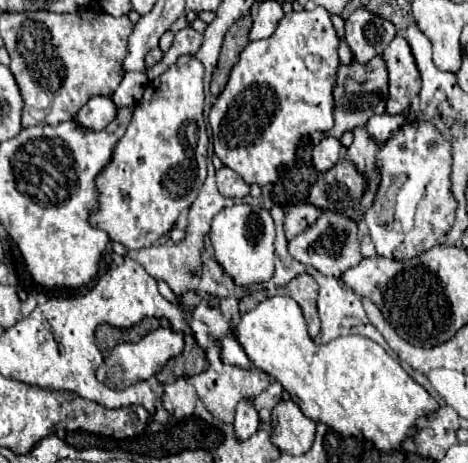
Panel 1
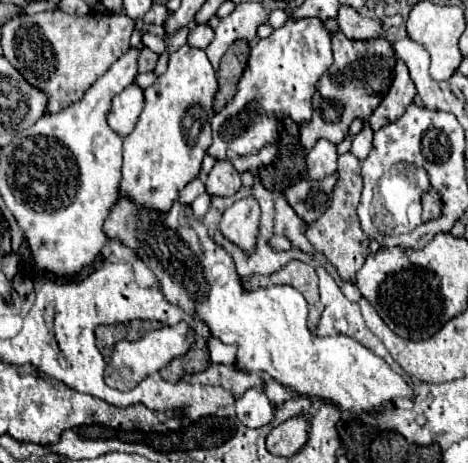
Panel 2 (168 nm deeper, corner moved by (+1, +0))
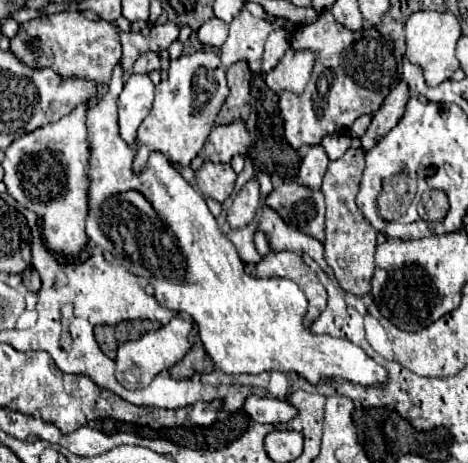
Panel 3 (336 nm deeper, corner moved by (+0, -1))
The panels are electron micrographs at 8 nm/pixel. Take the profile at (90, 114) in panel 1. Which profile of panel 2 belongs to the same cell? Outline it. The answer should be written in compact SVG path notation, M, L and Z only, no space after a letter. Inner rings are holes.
M135 82L131 86L127 86L121 94L115 96L111 112L107 116L109 126L121 136L129 136L131 130L135 128L139 114L143 112L145 106L145 96L143 96L143 88L137 86Z

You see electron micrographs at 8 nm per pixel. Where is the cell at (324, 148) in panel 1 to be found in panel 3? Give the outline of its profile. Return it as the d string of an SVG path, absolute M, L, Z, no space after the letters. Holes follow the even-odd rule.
M316 145L316 147L310 147L308 155L304 157L302 165L300 165L300 171L298 171L298 181L304 183L306 187L312 187L312 189L320 189L322 185L322 179L324 179L324 173L328 169L328 155L324 151L322 145Z

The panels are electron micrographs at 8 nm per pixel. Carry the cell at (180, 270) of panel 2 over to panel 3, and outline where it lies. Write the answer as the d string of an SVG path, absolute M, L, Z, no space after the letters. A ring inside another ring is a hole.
M120 65L114 69L110 88L104 99L88 111L88 139L92 143L92 167L90 167L90 211L86 219L86 235L92 245L102 247L112 253L114 261L128 267L138 277L144 277L154 287L156 301L172 311L188 313L198 325L198 335L204 343L206 353L218 369L224 373L296 373L308 383L318 385L330 379L346 379L356 385L382 385L388 381L388 371L368 357L358 345L348 339L338 339L330 335L314 335L304 327L306 315L306 295L290 279L256 279L244 271L236 247L220 233L216 219L208 211L202 195L190 187L184 177L164 159L160 153L152 153L144 173L132 173L134 149L120 139L116 99L124 86L124 71ZM136 189L152 205L156 219L138 211L130 203L124 203L122 193Z

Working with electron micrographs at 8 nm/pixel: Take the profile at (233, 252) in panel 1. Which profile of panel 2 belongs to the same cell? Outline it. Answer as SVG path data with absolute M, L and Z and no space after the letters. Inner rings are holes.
M249 196L237 200L233 206L229 206L223 212L219 228L223 236L227 236L239 248L243 248L245 252L253 252L257 230L259 230L259 216L261 216L259 204L253 196Z

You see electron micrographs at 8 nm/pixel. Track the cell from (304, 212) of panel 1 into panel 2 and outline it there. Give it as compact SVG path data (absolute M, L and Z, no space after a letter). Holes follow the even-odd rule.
M351 152L339 156L337 162L339 162L337 184L333 190L331 206L325 210L323 216L319 216L319 220L313 226L307 226L307 238L315 246L315 250L321 252L335 266L335 270L343 280L355 282L355 274L359 272L365 258L369 256L369 236L365 232L361 234L361 226L357 218L357 204L363 188L361 174L359 174L361 162Z

